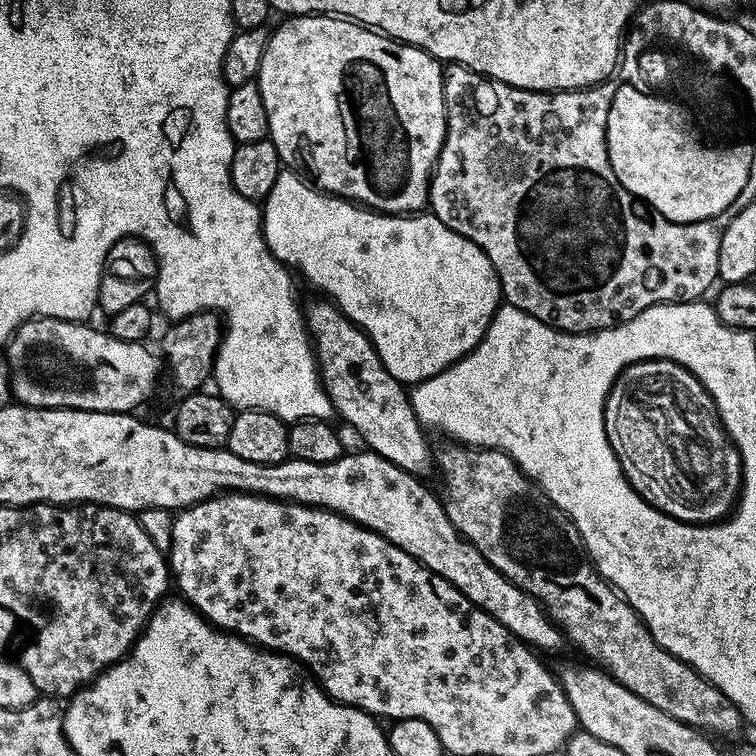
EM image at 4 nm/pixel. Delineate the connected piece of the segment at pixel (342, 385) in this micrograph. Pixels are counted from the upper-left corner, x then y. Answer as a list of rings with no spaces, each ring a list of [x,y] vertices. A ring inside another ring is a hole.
[[[320,298],[317,304],[307,305],[306,323],[312,347],[316,354],[316,363],[320,369],[320,379],[328,397],[332,400],[335,413],[341,416],[358,435],[364,439],[363,447],[370,452],[377,452],[382,458],[394,462],[412,476],[427,477],[427,472],[434,468],[434,452],[428,449],[426,429],[414,414],[412,402],[405,385],[401,384],[386,370],[372,345],[372,339],[352,320],[347,320],[343,312],[327,299]]]

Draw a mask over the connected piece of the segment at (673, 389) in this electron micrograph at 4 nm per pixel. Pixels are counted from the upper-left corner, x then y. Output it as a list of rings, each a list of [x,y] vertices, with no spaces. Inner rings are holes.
[[[640,360],[620,373],[604,403],[606,438],[618,458],[620,469],[624,471],[624,477],[644,501],[685,524],[714,524],[733,511],[740,494],[740,478],[722,478],[722,482],[716,484],[715,478],[704,477],[700,468],[714,463],[715,460],[717,463],[718,454],[723,453],[730,441],[724,425],[718,419],[712,395],[702,390],[695,400],[693,396],[696,384],[693,377],[680,374],[684,376],[667,384],[663,376],[664,368],[661,361]]]

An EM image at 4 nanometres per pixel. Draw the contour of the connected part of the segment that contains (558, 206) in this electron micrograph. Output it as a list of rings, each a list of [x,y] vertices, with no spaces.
[[[448,64],[444,68],[444,117],[446,118],[446,134],[444,135],[444,145],[440,151],[440,157],[436,159],[436,167],[432,170],[432,181],[428,183],[428,204],[430,205],[431,215],[445,224],[450,230],[454,230],[458,234],[462,234],[470,242],[474,242],[486,254],[486,258],[490,258],[490,262],[494,266],[496,276],[500,280],[500,290],[503,299],[507,303],[512,304],[518,310],[522,310],[526,314],[530,314],[534,318],[538,318],[543,324],[550,325],[560,332],[601,332],[604,328],[613,328],[619,324],[630,322],[630,318],[634,318],[638,314],[642,314],[642,310],[652,308],[655,304],[679,304],[681,302],[696,302],[701,299],[700,296],[712,283],[718,280],[718,246],[722,242],[722,234],[726,230],[726,226],[730,226],[730,222],[739,214],[741,205],[736,203],[728,214],[724,214],[718,222],[708,222],[708,224],[698,224],[698,226],[670,226],[666,222],[660,222],[658,218],[646,218],[640,220],[630,212],[630,204],[628,204],[628,195],[625,186],[619,184],[618,178],[614,174],[614,167],[611,166],[610,154],[607,153],[607,118],[610,113],[611,100],[614,98],[617,85],[612,82],[595,85],[591,88],[582,88],[579,90],[569,90],[567,92],[532,92],[529,88],[515,88],[501,80],[491,80],[490,77],[482,75],[481,72],[475,72],[469,68],[463,68],[460,64]]]

